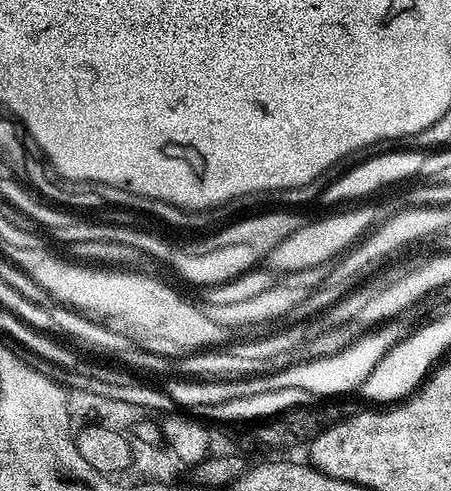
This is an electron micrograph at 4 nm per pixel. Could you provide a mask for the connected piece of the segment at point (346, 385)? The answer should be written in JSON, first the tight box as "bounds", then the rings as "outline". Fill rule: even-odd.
{"bounds":[249,309,419,398],"outline":[[[406,309],[402,311],[401,316],[392,317],[380,326],[361,334],[338,351],[295,362],[285,369],[270,371],[265,375],[254,375],[249,390],[253,393],[263,393],[265,389],[301,389],[307,390],[317,398],[358,391],[380,358],[383,358],[383,354],[409,336],[418,322],[419,317]]]}

